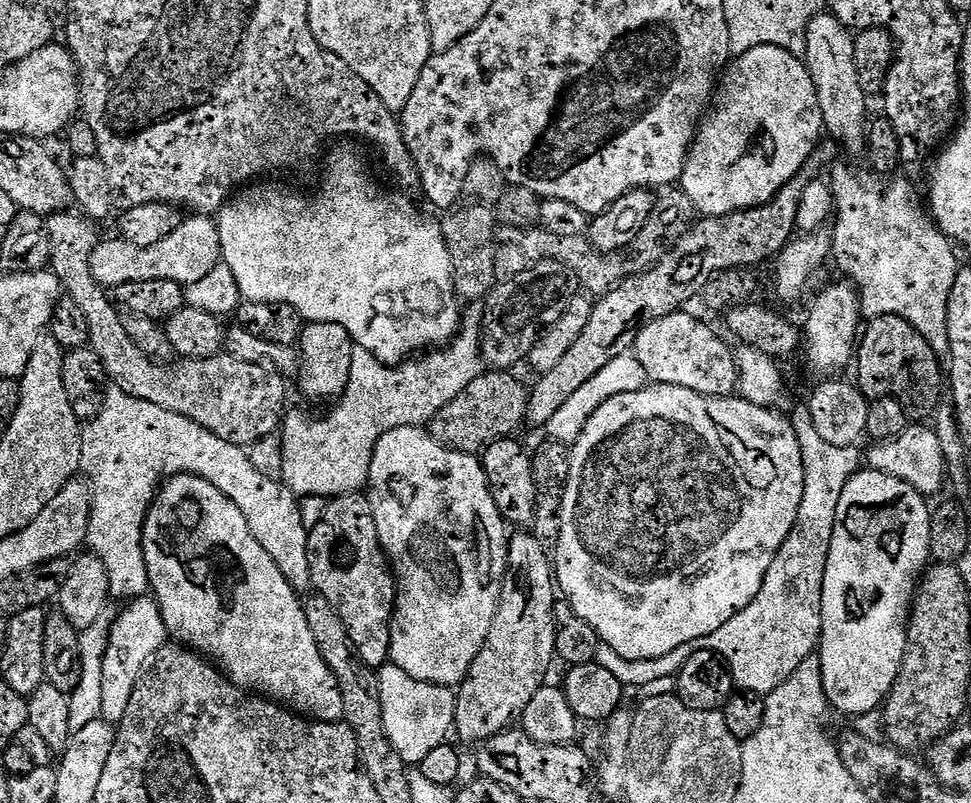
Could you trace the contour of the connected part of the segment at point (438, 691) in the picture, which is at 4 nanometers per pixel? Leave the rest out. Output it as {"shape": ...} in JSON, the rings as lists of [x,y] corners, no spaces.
{"shape":[[[387,663],[379,669],[380,701],[382,702],[382,722],[386,726],[388,741],[394,746],[394,750],[404,760],[405,765],[418,766],[430,750],[435,750],[440,744],[449,739],[456,723],[456,692],[451,687],[443,684],[431,684],[430,682],[418,682],[418,678],[410,678],[406,670],[402,670],[397,664]]]}

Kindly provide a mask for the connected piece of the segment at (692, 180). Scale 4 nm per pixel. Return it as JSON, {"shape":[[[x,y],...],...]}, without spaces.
{"shape":[[[758,46],[751,48],[749,52],[741,52],[724,69],[713,92],[710,107],[706,115],[701,119],[696,129],[696,139],[693,140],[691,148],[688,150],[686,166],[679,182],[679,187],[687,194],[692,203],[693,209],[701,217],[706,216],[725,216],[731,212],[741,212],[743,208],[757,208],[760,204],[765,204],[767,200],[772,200],[804,169],[804,163],[810,158],[810,154],[815,150],[817,144],[821,143],[822,133],[825,131],[824,119],[818,106],[818,94],[814,90],[814,82],[808,73],[808,66],[799,56],[782,50],[778,46]]]}

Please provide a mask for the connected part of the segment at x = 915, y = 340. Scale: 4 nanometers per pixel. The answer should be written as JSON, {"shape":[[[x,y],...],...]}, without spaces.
{"shape":[[[878,316],[867,321],[859,337],[854,352],[854,380],[869,402],[892,396],[907,410],[909,417],[928,418],[942,403],[940,387],[943,384],[945,387],[946,380],[940,377],[940,364],[941,357],[937,356],[926,338],[910,326],[910,322],[897,316]]]}

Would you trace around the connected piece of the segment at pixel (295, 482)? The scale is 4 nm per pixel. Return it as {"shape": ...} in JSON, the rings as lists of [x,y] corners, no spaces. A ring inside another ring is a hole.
{"shape":[[[474,330],[459,331],[451,344],[409,358],[395,366],[378,362],[378,358],[374,358],[370,350],[353,347],[350,382],[344,395],[335,401],[336,409],[321,420],[311,420],[300,412],[292,411],[283,417],[282,483],[300,498],[305,496],[335,498],[359,493],[368,483],[374,450],[383,436],[390,434],[390,430],[431,425],[438,410],[454,402],[454,398],[458,398],[458,394],[462,394],[462,390],[466,390],[466,386],[483,371],[483,357],[479,353],[479,335]]]}

